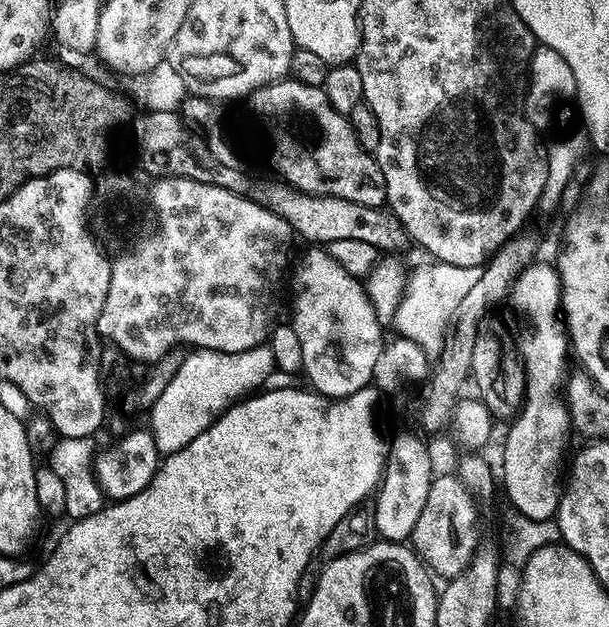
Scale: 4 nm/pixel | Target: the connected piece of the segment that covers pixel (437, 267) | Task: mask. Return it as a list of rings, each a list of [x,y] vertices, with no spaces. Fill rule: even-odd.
[[[437,261],[410,269],[405,280],[404,294],[400,298],[392,320],[396,333],[422,348],[427,355],[441,354],[445,348],[456,309],[465,294],[481,278],[484,265],[454,267]]]

